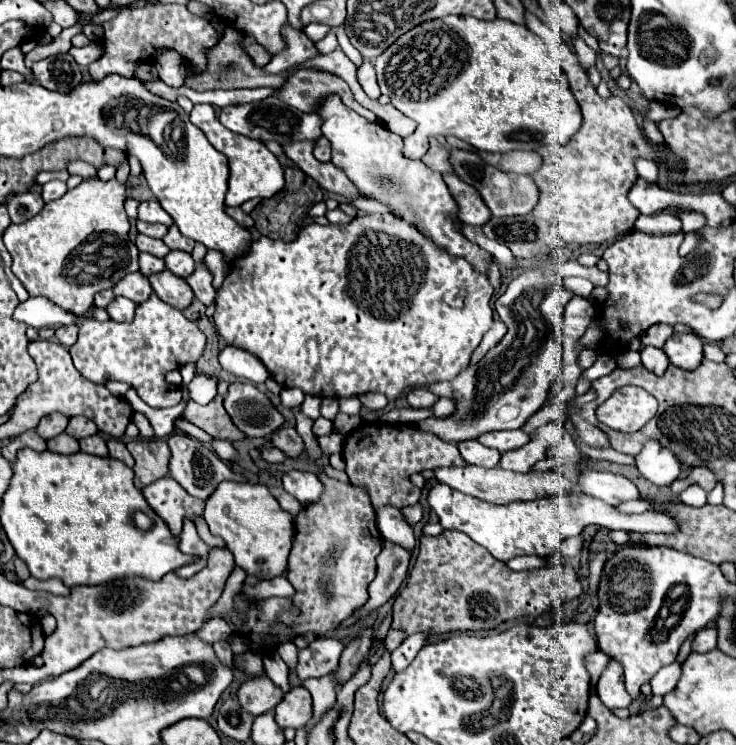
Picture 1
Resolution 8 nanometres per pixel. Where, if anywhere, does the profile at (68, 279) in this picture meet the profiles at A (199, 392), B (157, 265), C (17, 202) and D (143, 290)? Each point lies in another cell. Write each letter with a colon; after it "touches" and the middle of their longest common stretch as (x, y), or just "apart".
A: apart
B: touches (138, 261)
C: touches (30, 218)
D: touches (123, 277)

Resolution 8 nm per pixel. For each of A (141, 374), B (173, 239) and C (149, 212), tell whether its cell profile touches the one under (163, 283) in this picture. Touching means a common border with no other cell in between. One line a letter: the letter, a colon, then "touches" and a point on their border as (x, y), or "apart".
A: touches (166, 302)
B: apart
C: apart

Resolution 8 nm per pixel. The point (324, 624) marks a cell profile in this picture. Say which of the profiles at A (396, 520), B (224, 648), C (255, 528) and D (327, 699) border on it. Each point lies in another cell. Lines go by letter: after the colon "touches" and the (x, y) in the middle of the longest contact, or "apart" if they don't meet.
A: touches (377, 527)
B: apart
C: touches (291, 546)
D: apart

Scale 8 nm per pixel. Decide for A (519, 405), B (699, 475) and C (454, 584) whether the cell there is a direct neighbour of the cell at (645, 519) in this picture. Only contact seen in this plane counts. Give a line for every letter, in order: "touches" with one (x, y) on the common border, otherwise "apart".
A: apart
B: apart
C: touches (476, 543)

